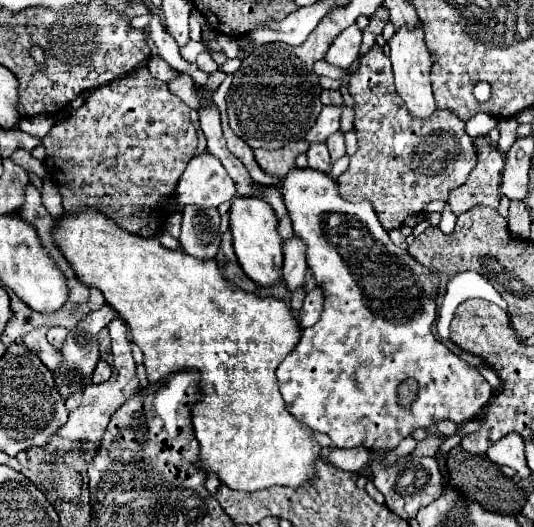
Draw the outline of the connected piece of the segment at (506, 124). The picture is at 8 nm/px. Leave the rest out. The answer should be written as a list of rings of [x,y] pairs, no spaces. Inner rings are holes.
[[[512,117],[512,119],[502,119],[498,123],[498,129],[500,129],[500,141],[498,141],[498,149],[502,153],[508,153],[508,149],[512,147],[512,143],[516,141],[516,127],[518,127],[518,121]]]

